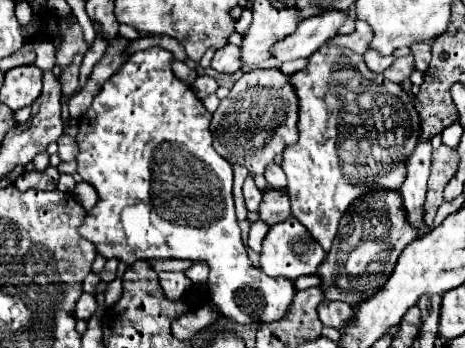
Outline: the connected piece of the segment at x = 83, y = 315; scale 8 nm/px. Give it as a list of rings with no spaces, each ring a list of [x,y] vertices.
[[[83,292],[81,298],[77,300],[77,306],[75,306],[75,318],[77,320],[89,320],[97,310],[97,300],[93,294],[87,294]]]

